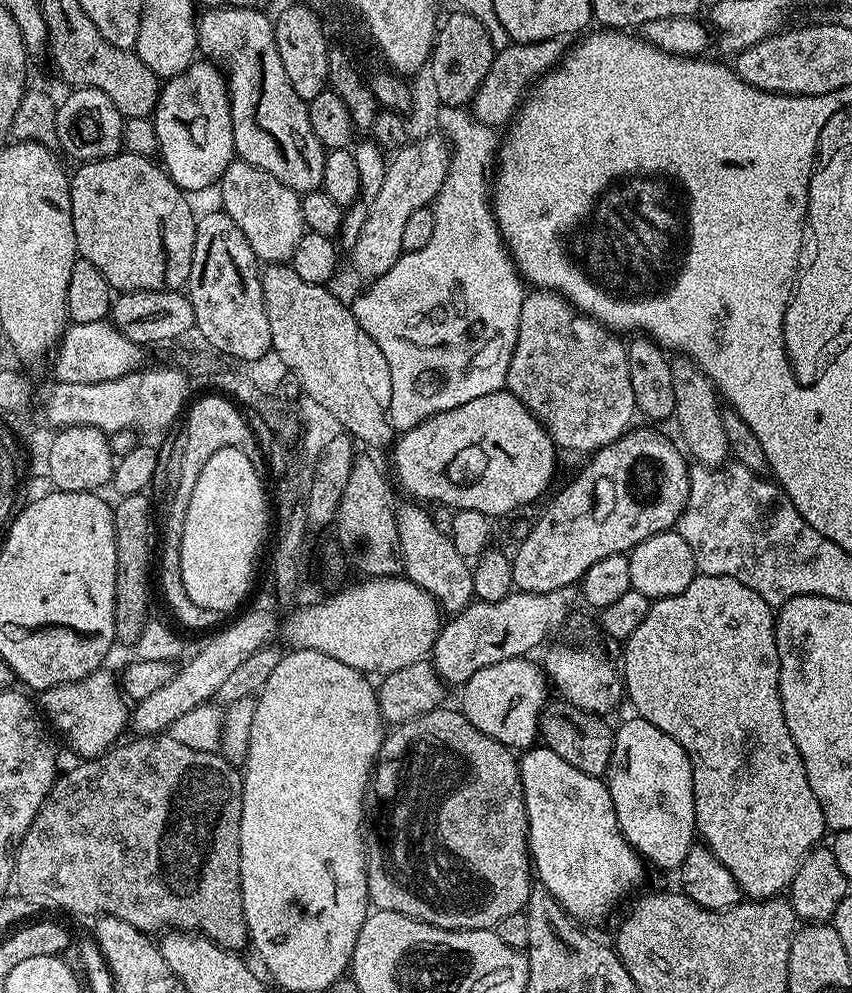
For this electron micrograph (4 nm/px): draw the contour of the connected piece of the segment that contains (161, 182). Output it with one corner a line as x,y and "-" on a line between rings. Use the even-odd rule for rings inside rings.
127,150
115,152
104,160
89,160
77,168
80,169
70,176
70,206
76,250
83,260
94,262
94,266
102,270
102,278
106,278
117,293
183,289
190,278
198,219
197,213
192,213
192,204
188,201
191,199
184,189
168,177
153,157

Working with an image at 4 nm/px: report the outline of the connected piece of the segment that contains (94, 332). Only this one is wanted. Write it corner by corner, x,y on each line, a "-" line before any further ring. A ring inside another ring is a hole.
108,320
98,322
69,323
54,349
56,356
56,377
61,384
89,384
111,380
114,376
123,376
141,363
145,349
126,338

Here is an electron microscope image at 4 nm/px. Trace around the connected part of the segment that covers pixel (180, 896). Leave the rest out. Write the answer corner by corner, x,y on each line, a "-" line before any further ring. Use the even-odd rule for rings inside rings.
172,734
141,736
132,738
129,744
123,744
109,748
103,756
96,759
81,759
65,776
63,773
53,784
34,822
20,839
20,846
16,850
15,889
25,898
41,896
42,899
49,900
54,907
65,908
68,912
77,912
80,916
122,918
122,922
130,922
130,926
149,934
156,934
161,930
198,932
224,948
243,949
243,944
245,947
249,943
249,938
246,914
242,910
242,882
240,881
240,823
244,789
241,773
223,755
216,752
190,750
190,746
182,746
182,742
178,742

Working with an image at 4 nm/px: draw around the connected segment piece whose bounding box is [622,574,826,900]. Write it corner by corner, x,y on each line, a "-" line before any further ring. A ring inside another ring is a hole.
698,574
682,590
682,594
667,596
661,600
653,600
648,605
646,618
634,629
628,640
623,641
624,666
622,665
623,691
626,700
636,707
635,715
641,720
650,722
650,726
658,726
662,734
670,734
682,750
690,757
692,781
694,782
694,814
696,830
703,847
708,848
726,870
734,878
741,893
750,900
770,900
781,895
783,890
791,889
792,879
804,857
821,843
826,833
822,806
818,798
814,798
814,790
810,790
806,778
806,766
802,766
802,758
798,754
798,746
794,746
794,738
790,738
790,730
786,726
786,718
782,714
782,698
780,697
780,663
778,662
778,646
776,645
776,618
773,605
767,604
762,594
754,594
750,586
742,586
729,576
706,576

